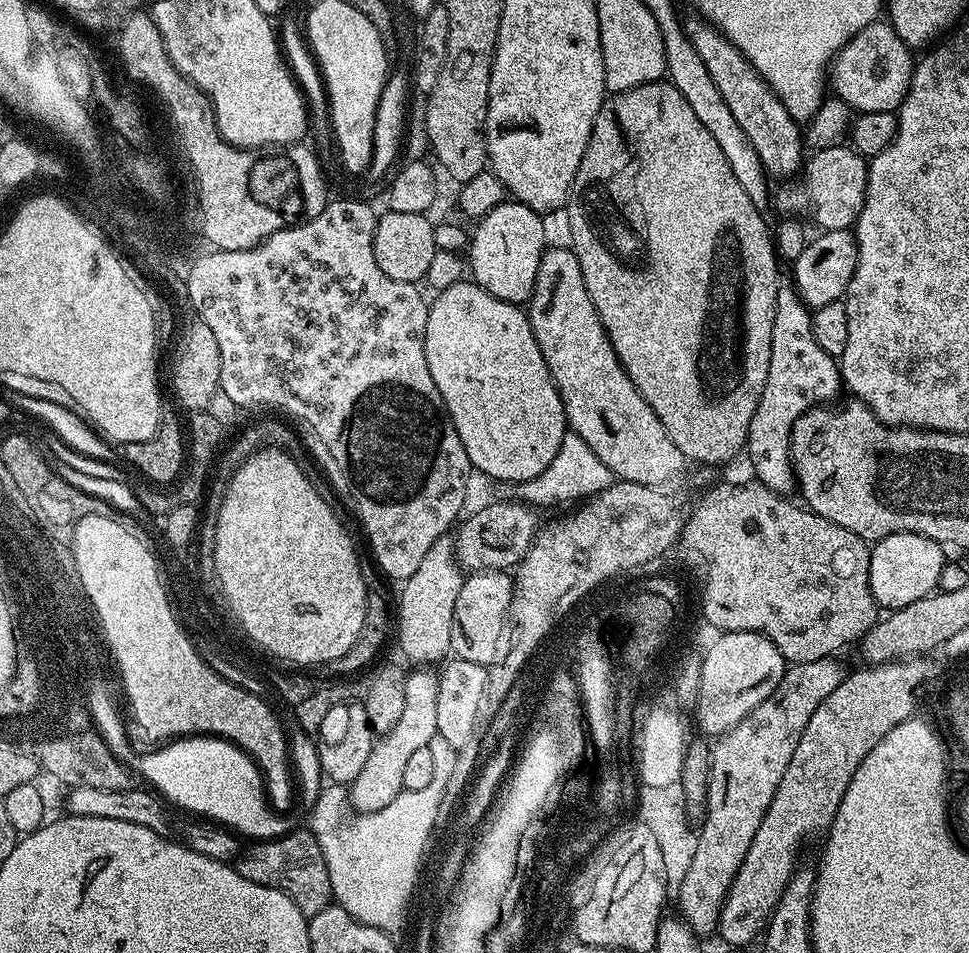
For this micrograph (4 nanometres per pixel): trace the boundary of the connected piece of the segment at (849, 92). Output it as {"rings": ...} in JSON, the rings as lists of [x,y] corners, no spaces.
{"rings":[[[877,20],[876,22],[871,23],[870,26],[864,27],[862,31],[856,34],[854,38],[852,38],[850,42],[846,44],[846,46],[842,49],[842,51],[839,52],[835,60],[833,60],[833,63],[830,68],[830,86],[831,89],[833,86],[835,90],[835,92],[833,93],[837,96],[837,99],[846,102],[848,105],[850,105],[851,108],[853,108],[853,111],[856,111],[857,113],[896,112],[899,109],[901,102],[904,100],[906,93],[908,93],[909,84],[912,81],[913,67],[914,67],[914,54],[911,48],[908,47],[908,44],[904,43],[901,36],[896,31],[894,31],[894,29],[891,26],[891,23],[888,23],[887,21],[883,22],[883,20]]]}

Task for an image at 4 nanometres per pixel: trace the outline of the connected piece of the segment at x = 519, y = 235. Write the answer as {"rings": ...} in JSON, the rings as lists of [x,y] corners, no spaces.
{"rings":[[[502,202],[479,217],[475,224],[466,249],[471,279],[494,298],[523,305],[532,295],[538,266],[546,251],[541,213],[530,210],[525,204]]]}

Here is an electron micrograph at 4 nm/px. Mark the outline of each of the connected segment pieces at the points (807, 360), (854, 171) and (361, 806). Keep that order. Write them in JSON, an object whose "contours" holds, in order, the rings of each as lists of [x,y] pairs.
{"contours":[[[[781,283],[774,306],[774,330],[770,330],[770,370],[766,374],[766,386],[758,398],[758,410],[754,410],[754,418],[750,420],[746,445],[746,456],[752,459],[752,468],[756,471],[755,479],[759,483],[781,494],[791,493],[791,488],[793,491],[792,427],[810,409],[835,401],[839,392],[842,392],[842,381],[837,357],[826,354],[826,350],[822,350],[822,346],[814,342],[812,312],[791,283]]],[[[839,144],[829,148],[817,148],[805,159],[798,179],[789,188],[775,189],[774,208],[778,213],[790,213],[793,217],[803,217],[803,212],[817,224],[817,229],[851,229],[866,198],[868,181],[868,160],[855,148]]],[[[424,666],[408,672],[406,678],[406,702],[402,705],[402,718],[390,731],[383,733],[373,743],[370,758],[366,758],[366,766],[362,766],[358,778],[350,785],[350,804],[357,813],[377,812],[382,806],[388,806],[396,795],[404,791],[402,773],[406,770],[406,762],[414,750],[427,748],[430,738],[438,732],[437,699],[439,692],[439,675]]]]}

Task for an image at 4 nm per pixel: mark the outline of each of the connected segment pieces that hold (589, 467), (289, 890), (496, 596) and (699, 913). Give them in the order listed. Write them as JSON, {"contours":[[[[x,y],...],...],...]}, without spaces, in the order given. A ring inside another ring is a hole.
{"contours":[[[[569,430],[562,438],[562,446],[558,446],[558,454],[554,454],[554,462],[550,462],[550,466],[546,466],[546,470],[542,470],[538,478],[530,478],[515,485],[514,496],[515,499],[542,510],[542,507],[550,504],[566,504],[570,500],[580,502],[587,497],[597,496],[613,482],[610,466],[606,466],[606,462],[602,462],[602,458],[598,458],[598,454],[594,454],[594,450],[586,442],[582,442],[576,432]]],[[[291,829],[281,837],[261,841],[252,852],[245,851],[234,867],[244,878],[262,886],[270,886],[285,892],[304,916],[311,918],[318,911],[332,902],[329,870],[322,857],[321,847],[311,829]],[[248,852],[248,853],[247,853]]],[[[507,571],[473,572],[458,590],[458,602],[454,602],[452,623],[452,652],[455,658],[476,662],[485,666],[501,664],[506,650],[512,645],[510,613],[514,580]]],[[[836,658],[791,665],[791,667],[785,671],[782,682],[778,682],[774,694],[770,694],[770,698],[766,698],[766,702],[754,706],[754,710],[750,710],[750,714],[746,714],[746,718],[742,718],[742,722],[738,722],[738,726],[734,726],[729,732],[725,732],[723,736],[715,737],[714,743],[710,748],[708,793],[706,799],[706,809],[708,808],[708,813],[704,816],[704,829],[698,832],[697,849],[694,851],[694,858],[692,858],[689,868],[684,870],[679,877],[679,880],[681,879],[680,904],[684,907],[685,913],[683,912],[683,915],[686,917],[688,925],[692,927],[693,932],[705,934],[704,932],[715,933],[717,931],[720,922],[720,911],[724,905],[726,894],[732,885],[734,874],[738,874],[738,866],[742,866],[742,862],[746,858],[746,850],[750,850],[750,842],[754,842],[754,834],[758,834],[758,826],[762,826],[762,818],[766,818],[766,810],[770,810],[770,802],[774,802],[774,794],[782,782],[782,774],[786,774],[786,766],[790,766],[790,758],[794,758],[794,749],[798,747],[798,742],[802,738],[802,730],[806,730],[806,722],[810,722],[810,714],[814,714],[814,710],[818,710],[818,706],[822,706],[822,702],[826,702],[826,698],[830,694],[834,694],[834,690],[843,682],[845,675],[846,668],[843,668],[843,666],[836,661]]]]}

